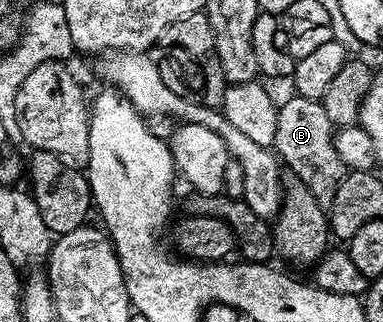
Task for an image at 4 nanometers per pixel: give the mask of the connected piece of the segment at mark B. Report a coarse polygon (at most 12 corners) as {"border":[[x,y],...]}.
{"border":[[319,99],[278,107],[273,149],[327,208],[348,173]]}

